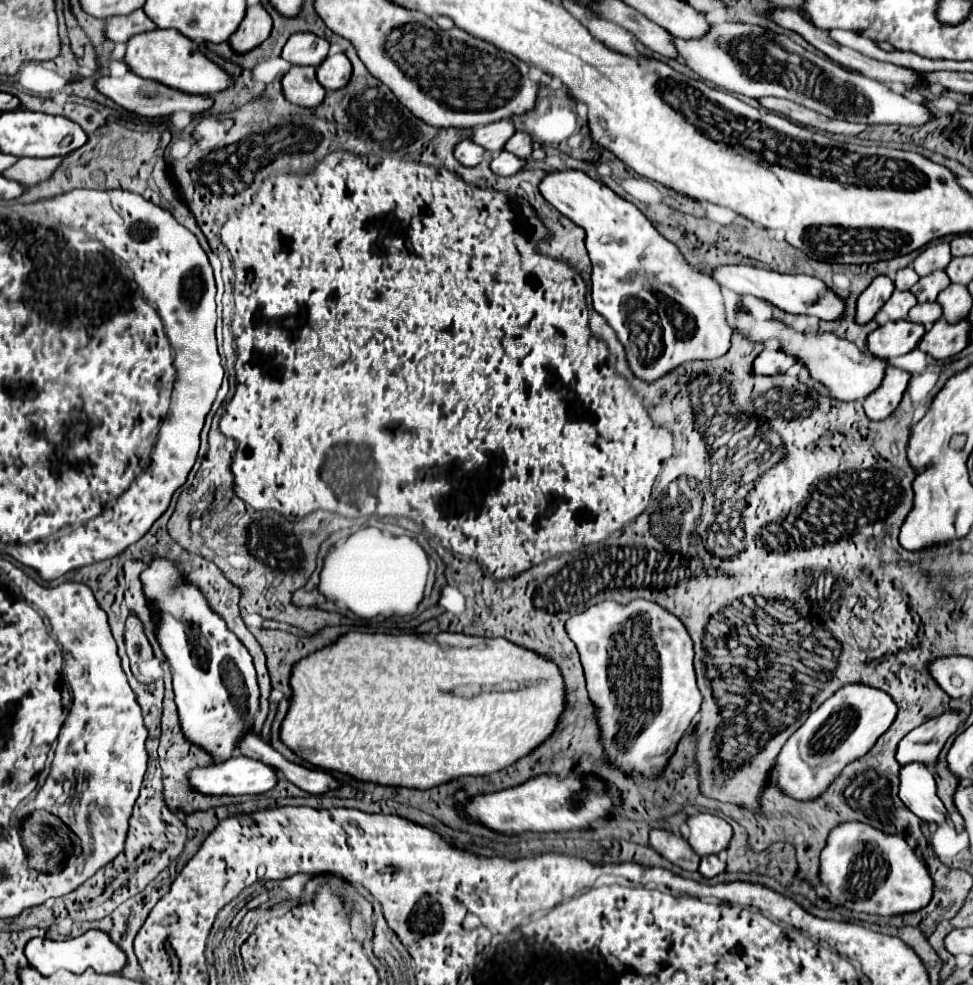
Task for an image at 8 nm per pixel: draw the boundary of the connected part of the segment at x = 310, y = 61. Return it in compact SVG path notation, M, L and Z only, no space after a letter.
M294 33L284 45L282 59L292 65L312 65L318 67L328 55L328 41L310 33Z

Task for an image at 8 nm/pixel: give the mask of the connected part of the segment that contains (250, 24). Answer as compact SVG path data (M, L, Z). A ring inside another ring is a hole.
M258 3L246 11L244 21L240 23L238 31L228 39L228 43L232 51L248 53L250 49L258 47L264 39L268 39L270 29L272 29L272 19L268 11Z

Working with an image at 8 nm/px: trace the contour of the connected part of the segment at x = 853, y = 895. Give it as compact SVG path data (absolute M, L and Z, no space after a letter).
M864 823L832 829L820 855L820 881L830 889L830 903L868 915L902 915L920 911L932 899L932 881L926 865L902 835L886 835Z

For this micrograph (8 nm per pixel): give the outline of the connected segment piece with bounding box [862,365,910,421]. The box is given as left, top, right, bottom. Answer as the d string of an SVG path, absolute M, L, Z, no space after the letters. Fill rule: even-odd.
M888 365L884 371L884 379L882 379L880 387L876 391L872 391L862 401L868 419L880 421L880 419L890 417L894 413L894 409L898 407L898 403L902 401L908 379L910 379L910 373Z

